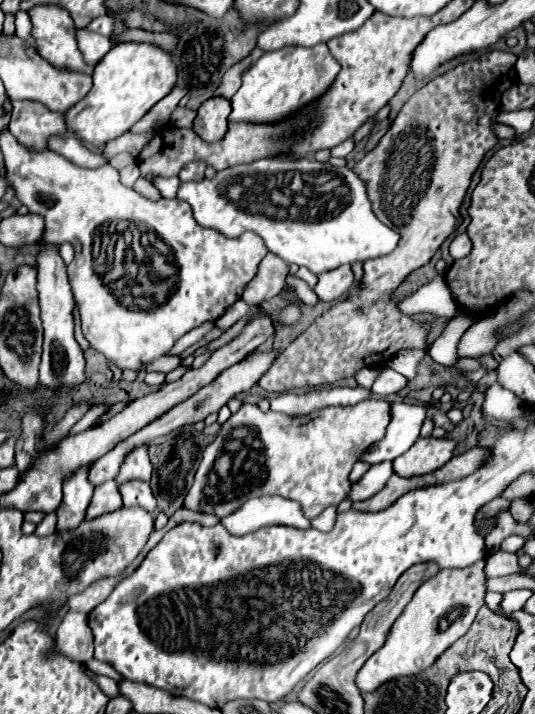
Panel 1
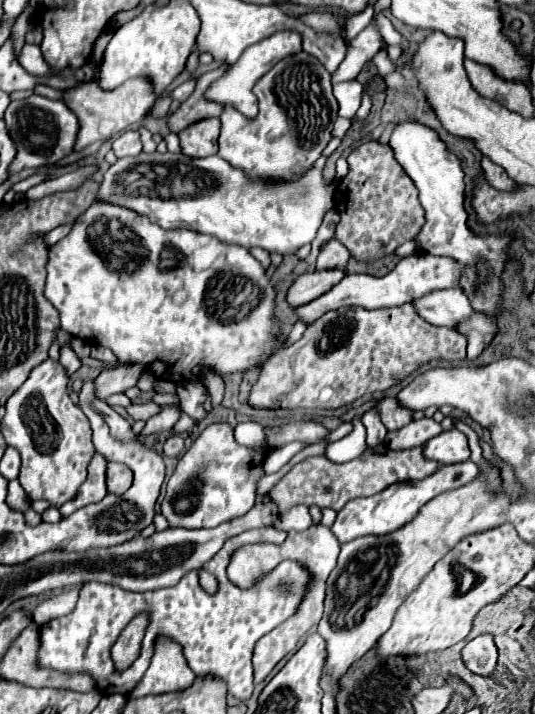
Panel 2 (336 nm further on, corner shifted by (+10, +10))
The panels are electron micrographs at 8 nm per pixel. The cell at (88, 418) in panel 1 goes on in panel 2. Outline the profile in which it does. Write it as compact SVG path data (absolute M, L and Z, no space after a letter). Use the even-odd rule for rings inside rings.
M108 463L106 485L108 485L108 493L122 495L132 485L132 473L130 473L130 469L126 465L122 465L122 463Z

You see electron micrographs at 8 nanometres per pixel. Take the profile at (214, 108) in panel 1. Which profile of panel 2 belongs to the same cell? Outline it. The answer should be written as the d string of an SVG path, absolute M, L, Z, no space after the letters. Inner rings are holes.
M216 117L200 119L178 133L182 153L188 157L208 157L218 151L218 133L220 121Z

